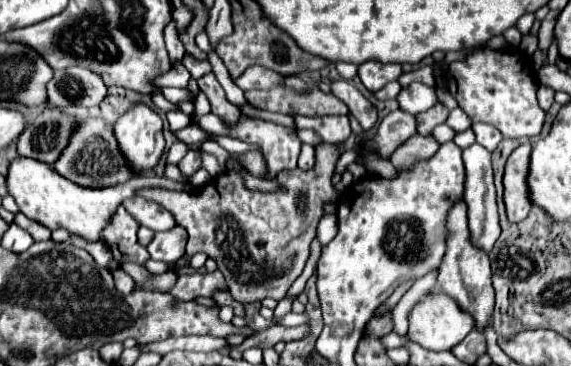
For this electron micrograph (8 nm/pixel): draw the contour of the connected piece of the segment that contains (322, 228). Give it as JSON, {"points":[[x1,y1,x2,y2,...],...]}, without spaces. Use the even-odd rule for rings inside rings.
{"points":[[333,214,333,216,321,218,321,222,317,226,317,234,319,234,321,246,327,246,337,236,337,216]]}

